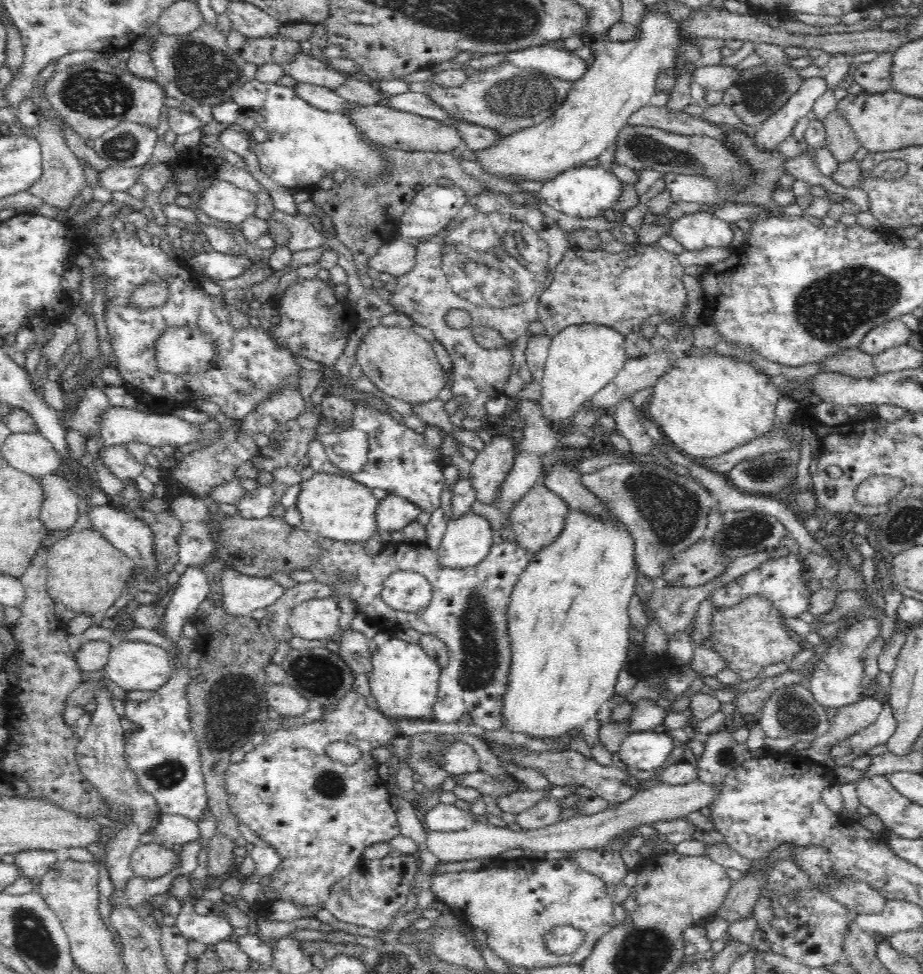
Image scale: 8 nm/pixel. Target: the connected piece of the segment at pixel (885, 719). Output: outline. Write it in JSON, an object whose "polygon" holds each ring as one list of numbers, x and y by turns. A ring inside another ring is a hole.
{"polygon":[[884,705,874,724,848,739,853,748,853,756,865,754,867,750,872,750,881,744,887,745,888,740,897,734,898,728,899,719,895,716,892,706]]}

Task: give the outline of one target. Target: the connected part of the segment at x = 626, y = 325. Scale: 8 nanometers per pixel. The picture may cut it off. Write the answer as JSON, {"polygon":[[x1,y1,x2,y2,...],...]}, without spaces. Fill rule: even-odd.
{"polygon":[[658,244,626,247,620,252,610,252,604,249,588,250,582,248,569,248,567,256,552,272,552,281,540,294,539,316,547,335,550,338,556,333,573,324,598,323,607,324,617,332,626,336,633,332,635,326,641,326,651,316,658,313,679,313,687,304,688,292,684,288,684,268,677,260,677,256,666,251]]}

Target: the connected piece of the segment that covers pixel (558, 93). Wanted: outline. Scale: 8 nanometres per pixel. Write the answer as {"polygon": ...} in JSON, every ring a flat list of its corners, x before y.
{"polygon":[[506,61,493,67,474,71,468,80,453,87,436,81,424,81,424,94,440,105,448,119,456,123,473,124,495,132,497,136,510,136,552,116,566,100,573,82,564,81,547,72,522,67]]}

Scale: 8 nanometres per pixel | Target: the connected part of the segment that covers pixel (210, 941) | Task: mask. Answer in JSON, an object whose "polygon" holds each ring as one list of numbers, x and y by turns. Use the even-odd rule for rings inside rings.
{"polygon":[[184,902,182,914,175,920,175,927,186,944,202,944,208,947,224,941,233,930,226,918,197,914,190,902]]}

